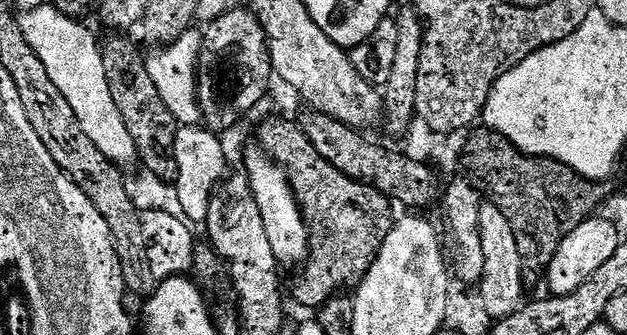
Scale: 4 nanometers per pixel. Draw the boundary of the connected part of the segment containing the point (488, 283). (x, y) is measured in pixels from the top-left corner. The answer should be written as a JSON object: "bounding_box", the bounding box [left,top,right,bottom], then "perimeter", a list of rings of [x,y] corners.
{"bounding_box":[477,199,525,319],"perimeter":[[[490,199],[484,200],[480,207],[480,237],[485,265],[477,292],[485,299],[486,310],[491,318],[502,319],[516,313],[524,304],[525,270],[519,244],[513,235],[513,227],[509,227],[509,219],[505,219],[505,215]]]}

